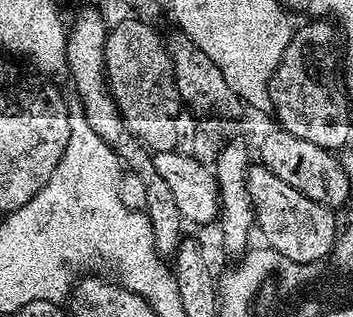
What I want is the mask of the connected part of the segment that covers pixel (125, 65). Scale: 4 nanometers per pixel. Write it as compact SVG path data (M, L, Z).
M129 17L109 30L104 46L104 74L108 77L112 99L128 131L152 153L176 149L176 124L182 110L168 49L156 29L142 19Z

